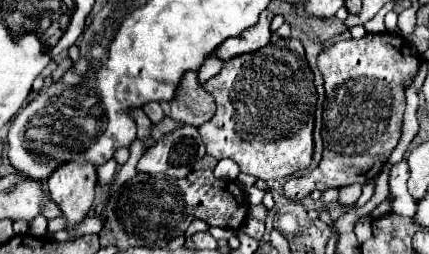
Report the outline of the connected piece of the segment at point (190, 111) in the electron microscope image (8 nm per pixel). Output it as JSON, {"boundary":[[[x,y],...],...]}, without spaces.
{"boundary":[[[185,73],[175,101],[161,103],[167,117],[179,121],[183,125],[199,127],[215,115],[215,101],[213,97],[199,85],[197,73]]]}

